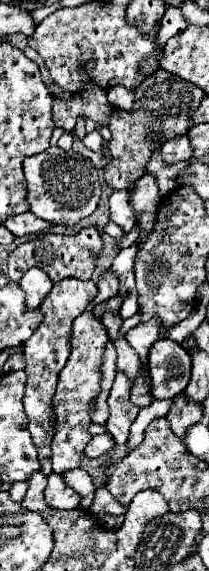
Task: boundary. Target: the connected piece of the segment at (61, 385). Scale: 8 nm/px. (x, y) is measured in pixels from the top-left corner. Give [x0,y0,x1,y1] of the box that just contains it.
[53,311,109,473]

